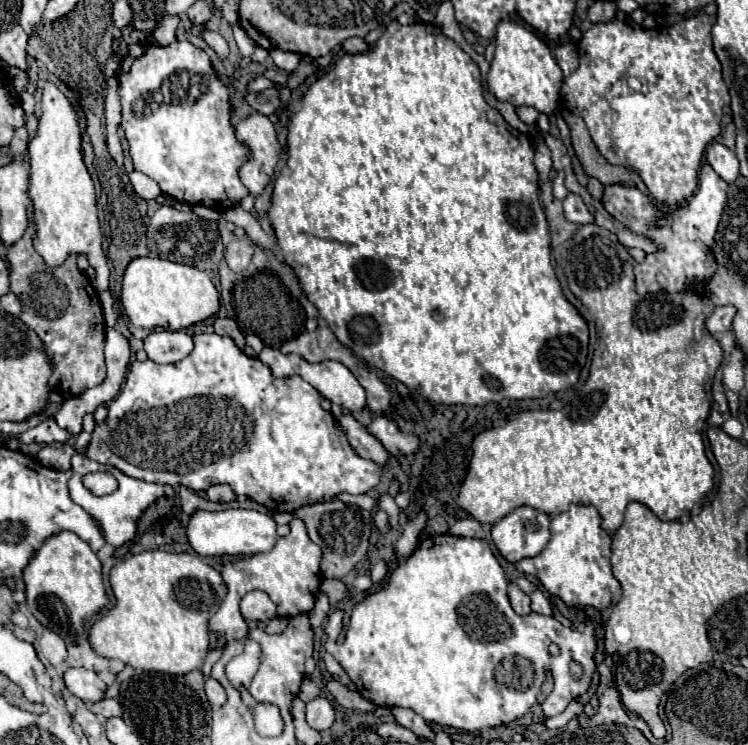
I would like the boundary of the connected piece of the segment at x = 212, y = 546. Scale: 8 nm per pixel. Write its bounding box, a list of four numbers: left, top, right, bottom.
[187,508,277,556]

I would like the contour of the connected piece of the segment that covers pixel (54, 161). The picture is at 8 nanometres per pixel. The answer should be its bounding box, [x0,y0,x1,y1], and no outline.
[29,82,109,294]

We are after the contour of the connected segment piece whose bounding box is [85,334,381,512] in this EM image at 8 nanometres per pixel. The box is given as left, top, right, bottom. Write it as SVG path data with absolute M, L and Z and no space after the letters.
M197 334L193 352L175 364L133 362L125 386L109 404L107 420L95 426L85 454L145 482L185 484L195 492L213 484L229 484L237 496L243 494L273 512L295 512L305 504L329 502L341 492L365 494L381 480L381 466L357 456L339 422L329 410L321 408L319 392L309 382L301 376L273 376L259 358L247 356L229 336L219 334Z

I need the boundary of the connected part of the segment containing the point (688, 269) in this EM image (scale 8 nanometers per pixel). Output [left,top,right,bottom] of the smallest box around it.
[603,164,727,294]

